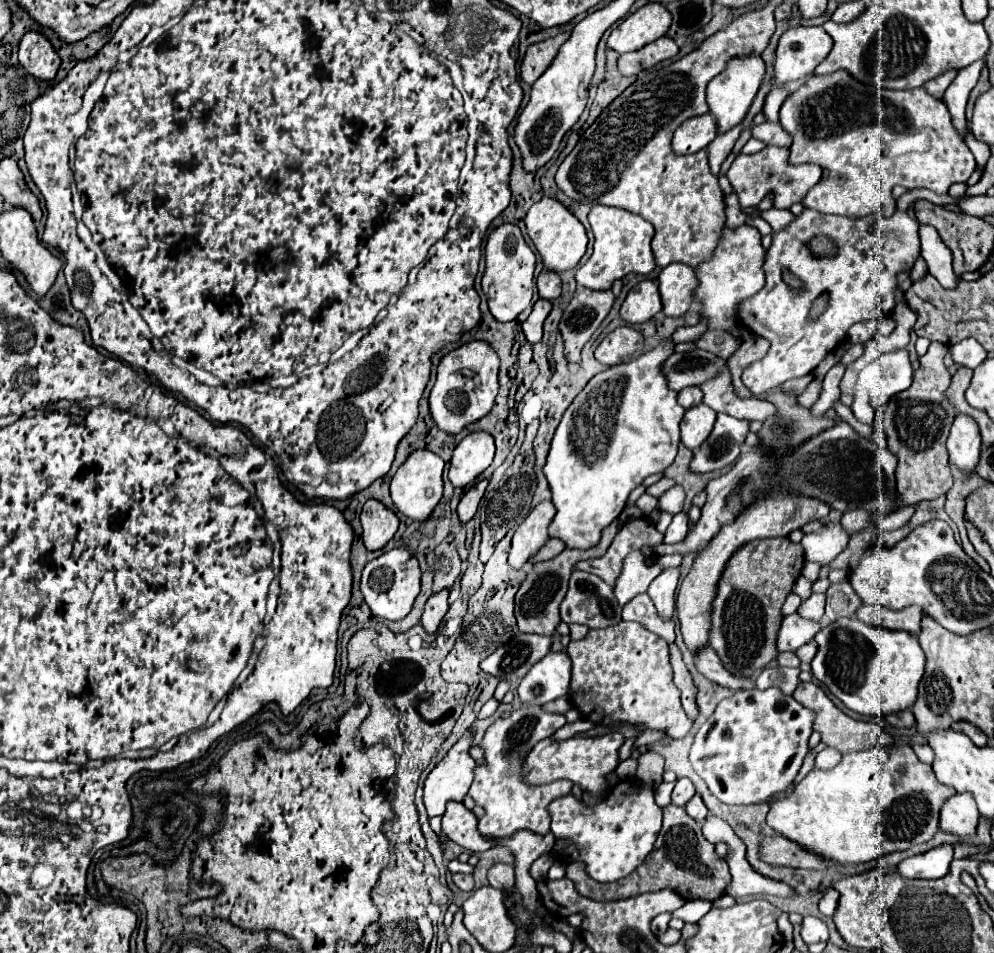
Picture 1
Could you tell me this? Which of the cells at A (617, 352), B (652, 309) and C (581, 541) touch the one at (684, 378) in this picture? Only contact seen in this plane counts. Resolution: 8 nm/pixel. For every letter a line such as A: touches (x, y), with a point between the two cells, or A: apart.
A: apart
B: apart
C: touches (665, 376)

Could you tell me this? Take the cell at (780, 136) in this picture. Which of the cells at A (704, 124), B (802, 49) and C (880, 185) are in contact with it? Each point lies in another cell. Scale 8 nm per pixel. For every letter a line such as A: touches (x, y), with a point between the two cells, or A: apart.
A: apart
B: apart
C: touches (787, 133)

